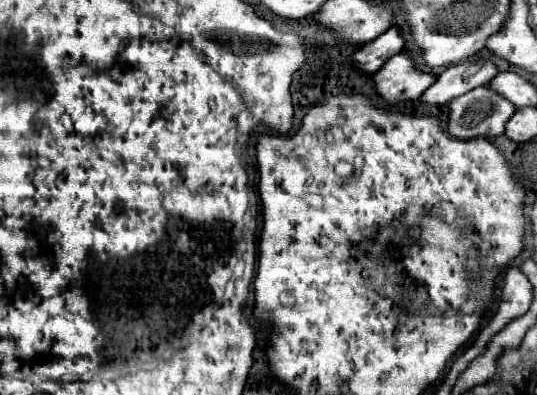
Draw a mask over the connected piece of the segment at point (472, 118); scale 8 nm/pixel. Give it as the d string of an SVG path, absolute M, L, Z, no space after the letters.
M486 85L472 89L470 93L454 99L450 103L448 109L448 123L446 123L446 133L452 139L478 139L478 137L486 137L486 139L494 139L498 135L504 133L504 125L506 121L512 117L512 113L516 111L514 105L510 105L510 101L506 101L504 97L496 95L494 91L486 89Z

